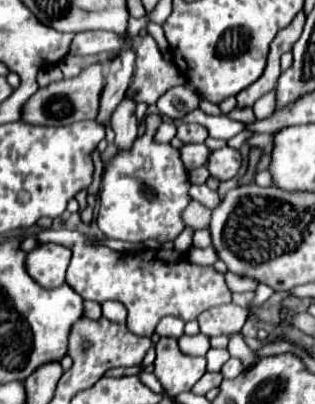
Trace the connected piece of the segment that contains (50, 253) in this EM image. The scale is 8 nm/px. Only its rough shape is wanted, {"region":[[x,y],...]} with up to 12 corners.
{"region":[[38,245],[26,257],[28,275],[44,289],[66,281],[70,249]]}

